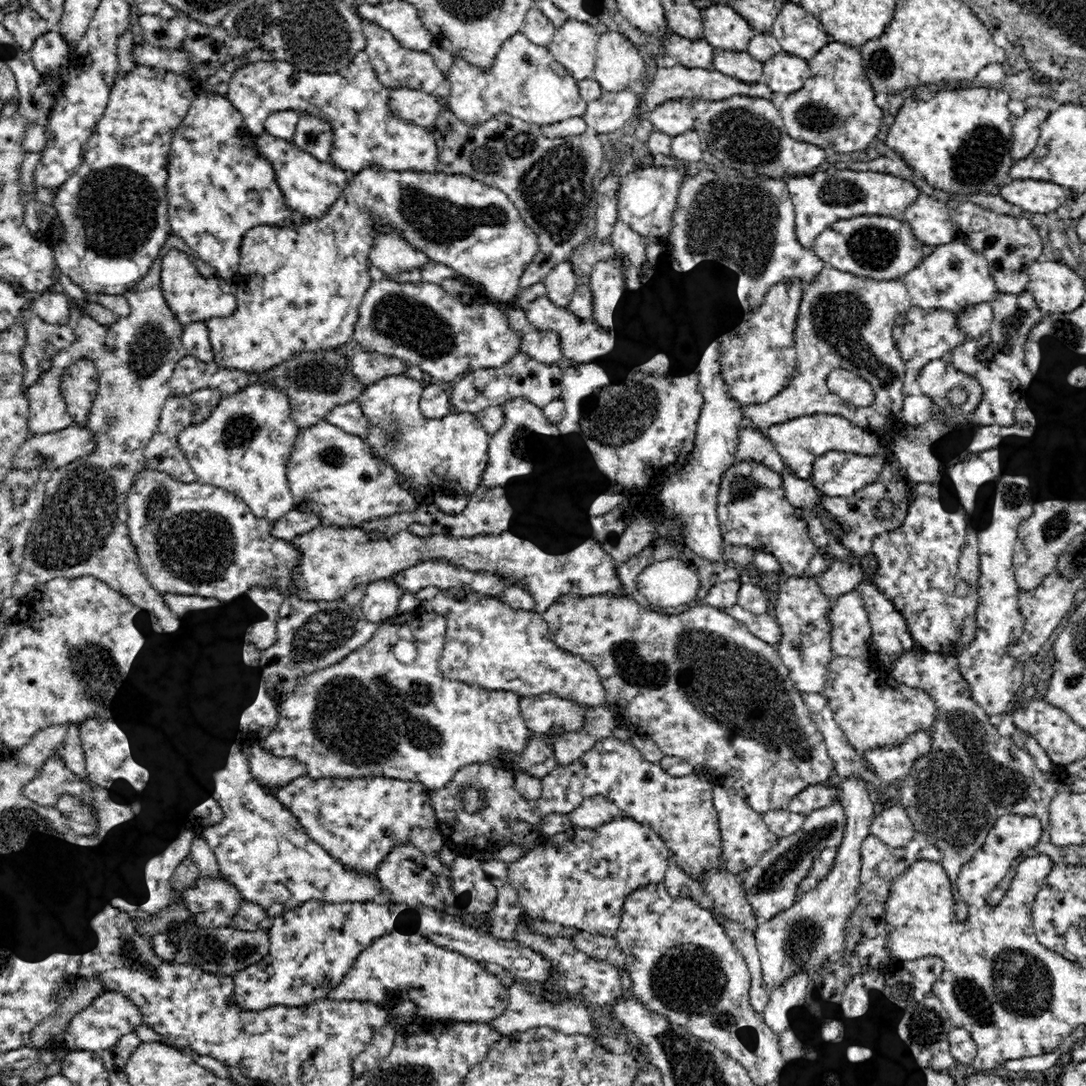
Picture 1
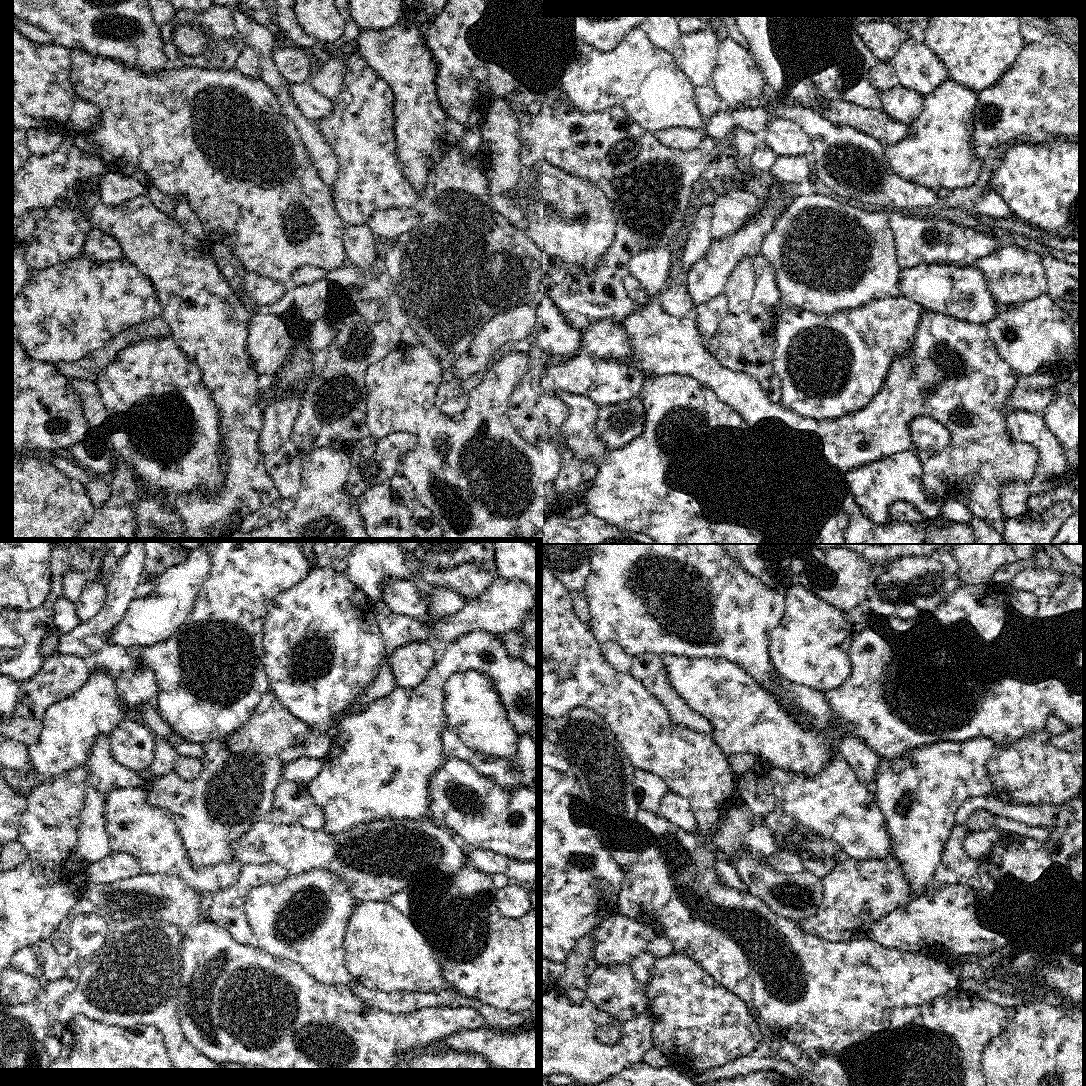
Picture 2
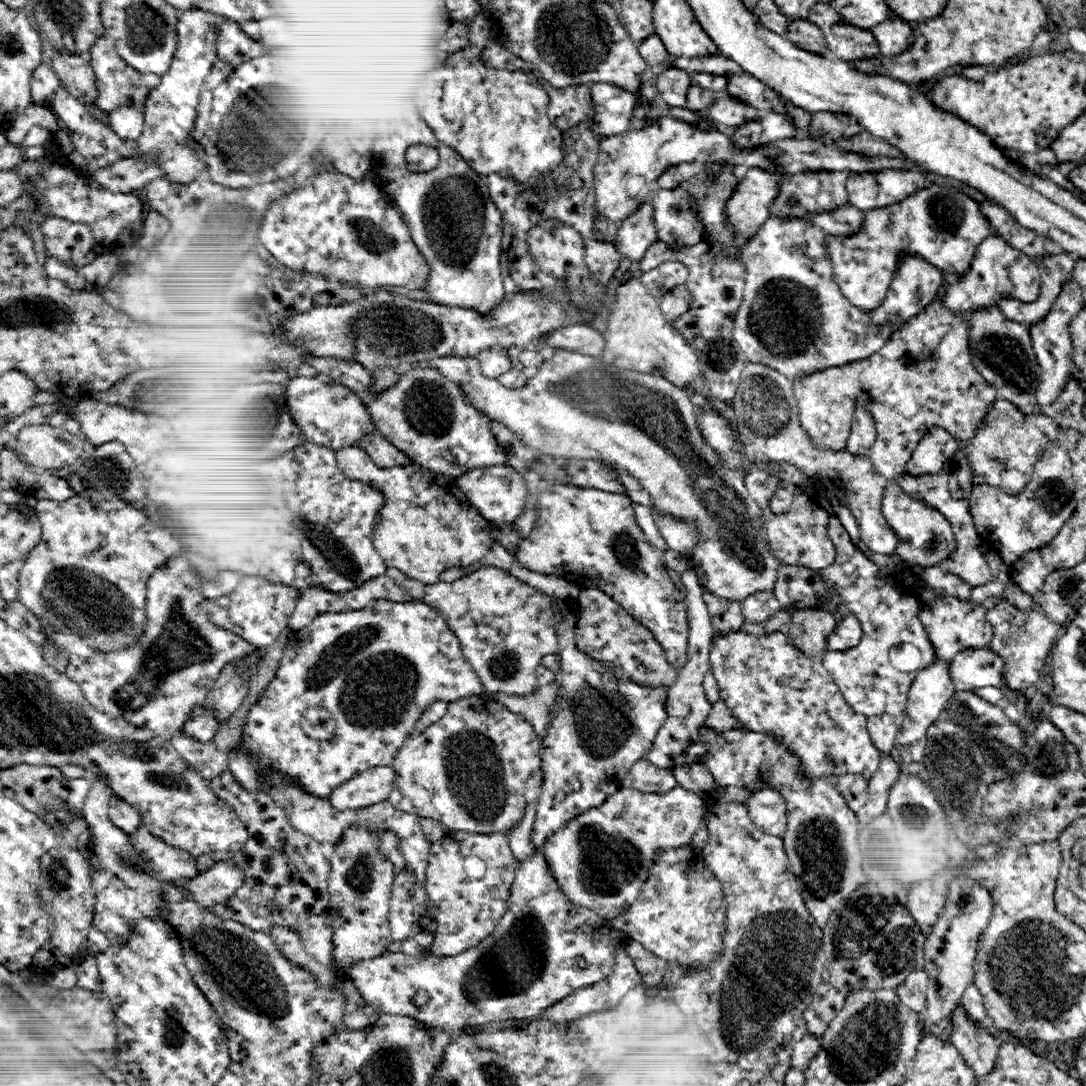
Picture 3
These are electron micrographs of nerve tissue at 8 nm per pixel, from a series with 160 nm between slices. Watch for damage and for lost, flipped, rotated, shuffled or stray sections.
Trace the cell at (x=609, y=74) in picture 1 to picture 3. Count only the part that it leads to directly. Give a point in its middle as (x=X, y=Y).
(x=674, y=22)

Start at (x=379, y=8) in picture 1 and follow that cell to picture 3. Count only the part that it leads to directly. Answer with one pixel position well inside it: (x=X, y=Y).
(x=463, y=6)

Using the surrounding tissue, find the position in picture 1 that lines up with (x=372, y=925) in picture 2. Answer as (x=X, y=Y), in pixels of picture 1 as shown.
(x=304, y=447)

